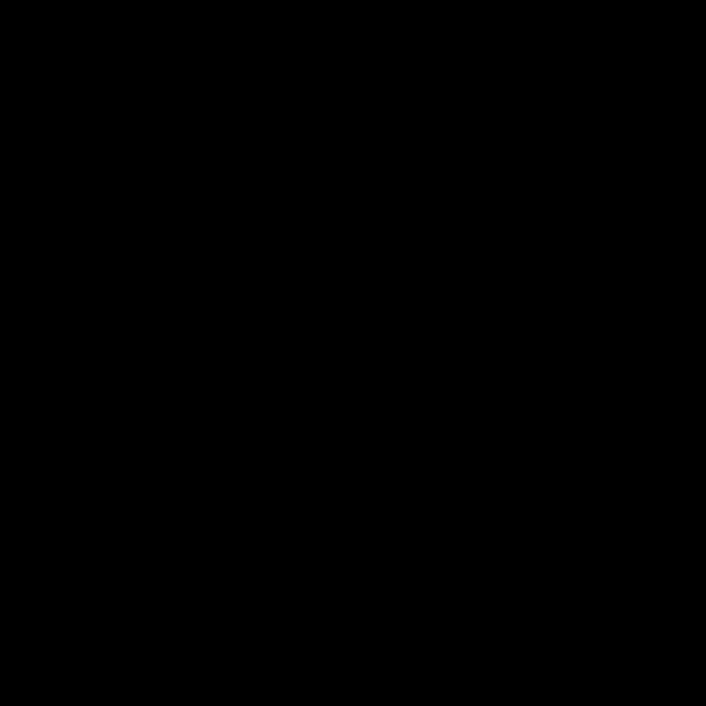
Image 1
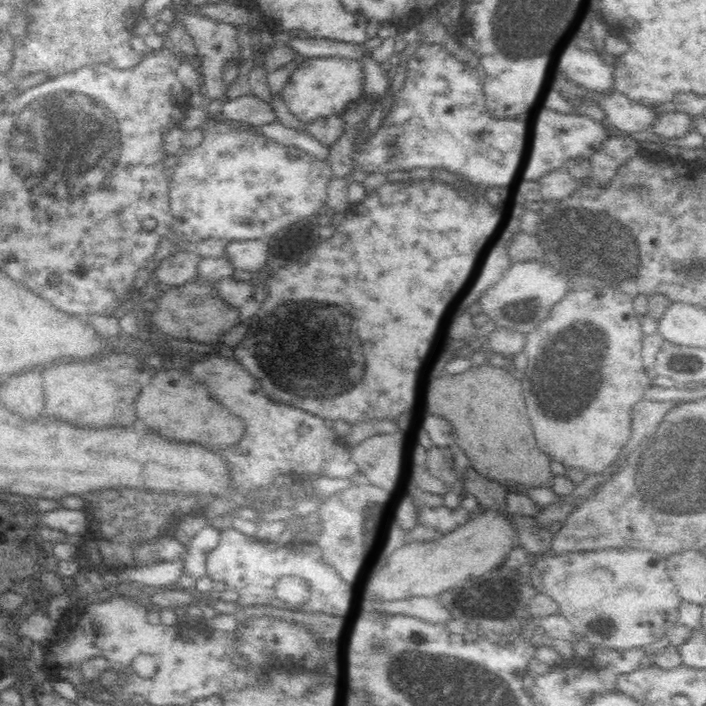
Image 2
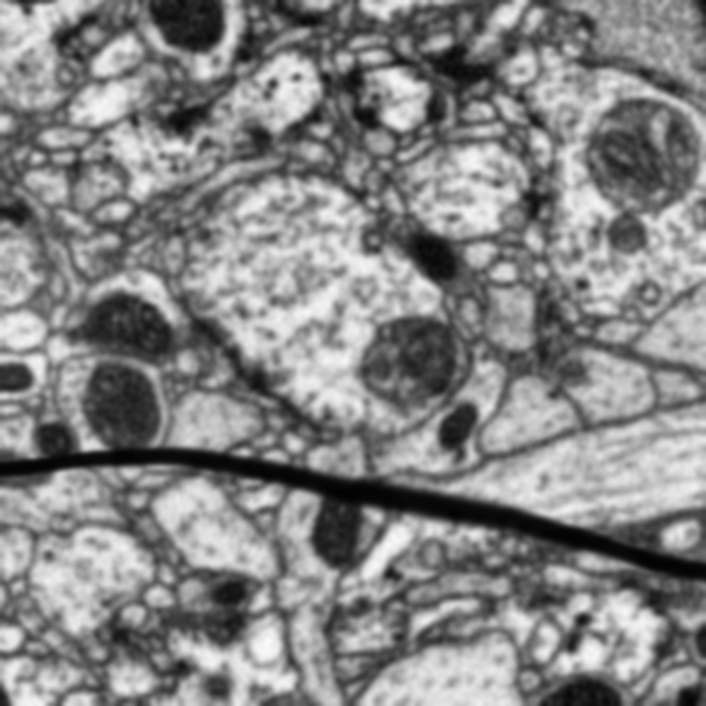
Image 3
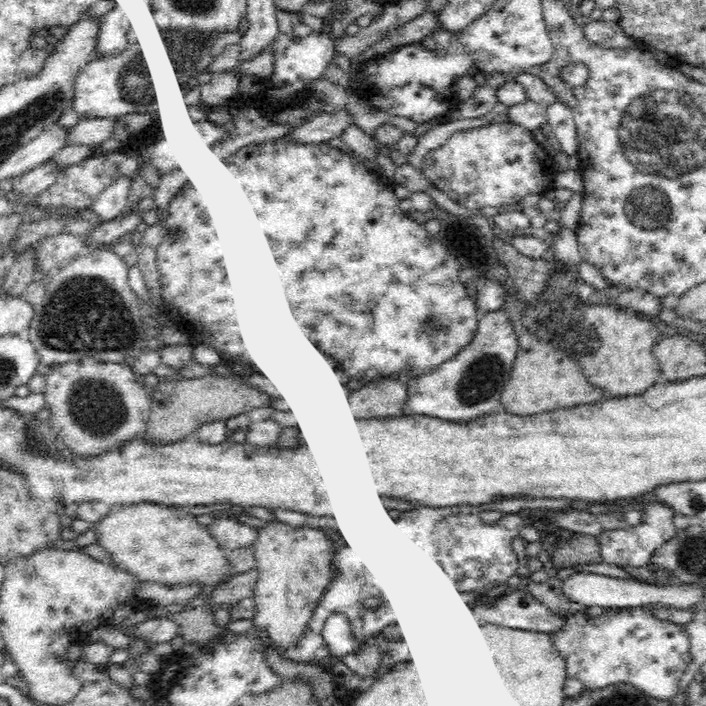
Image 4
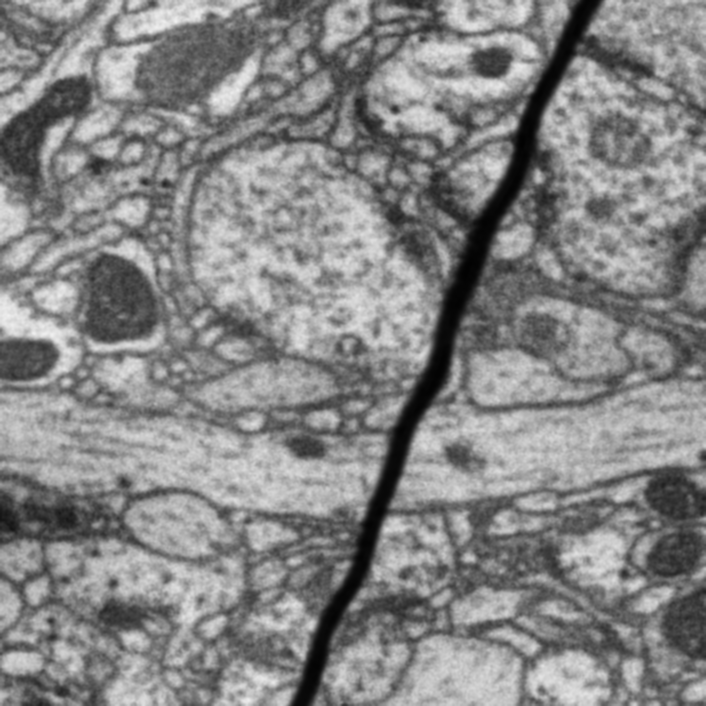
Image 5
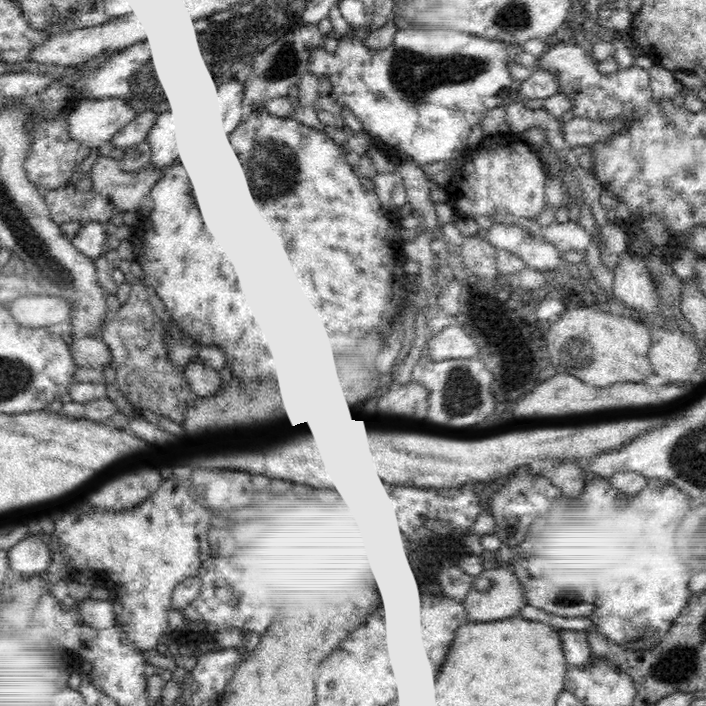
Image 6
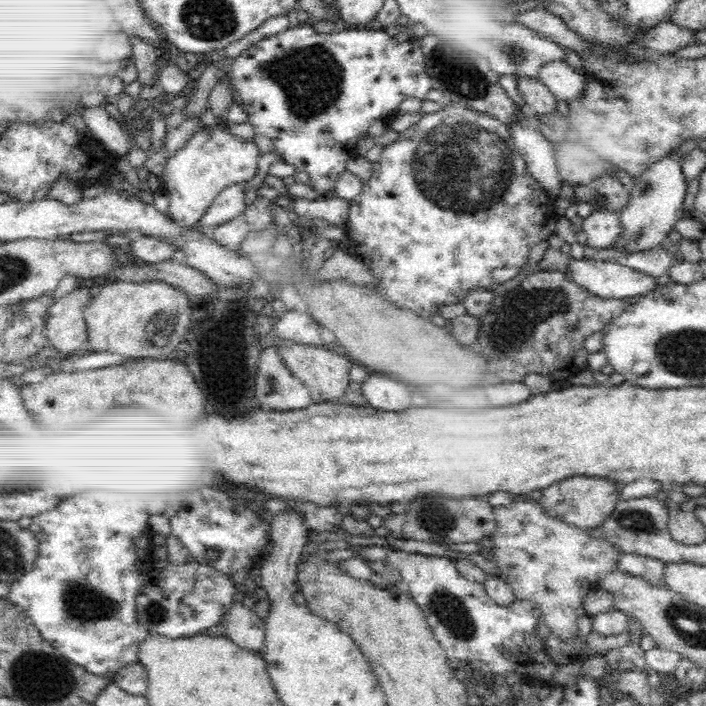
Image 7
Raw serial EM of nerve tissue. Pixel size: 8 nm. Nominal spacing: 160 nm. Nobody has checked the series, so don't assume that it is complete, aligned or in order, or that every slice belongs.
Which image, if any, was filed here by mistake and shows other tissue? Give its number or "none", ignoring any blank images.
none

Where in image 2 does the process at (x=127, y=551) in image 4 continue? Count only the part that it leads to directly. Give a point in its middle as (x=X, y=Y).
(x=424, y=569)

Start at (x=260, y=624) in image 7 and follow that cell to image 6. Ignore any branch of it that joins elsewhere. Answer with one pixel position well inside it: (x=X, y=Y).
(x=495, y=594)

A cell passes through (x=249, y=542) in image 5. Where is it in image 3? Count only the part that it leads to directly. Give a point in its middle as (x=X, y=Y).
(x=269, y=497)

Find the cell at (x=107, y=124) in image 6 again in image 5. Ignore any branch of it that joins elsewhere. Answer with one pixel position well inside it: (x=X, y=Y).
(x=102, y=123)

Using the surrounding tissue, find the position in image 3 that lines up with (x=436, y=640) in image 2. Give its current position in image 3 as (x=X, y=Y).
(x=253, y=637)

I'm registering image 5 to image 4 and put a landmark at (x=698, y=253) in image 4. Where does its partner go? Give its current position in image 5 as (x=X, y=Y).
(x=661, y=259)

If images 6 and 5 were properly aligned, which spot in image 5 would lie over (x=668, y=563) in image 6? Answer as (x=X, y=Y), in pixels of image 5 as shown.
(x=637, y=574)

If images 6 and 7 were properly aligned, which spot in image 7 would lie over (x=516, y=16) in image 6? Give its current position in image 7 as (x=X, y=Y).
(x=205, y=16)

